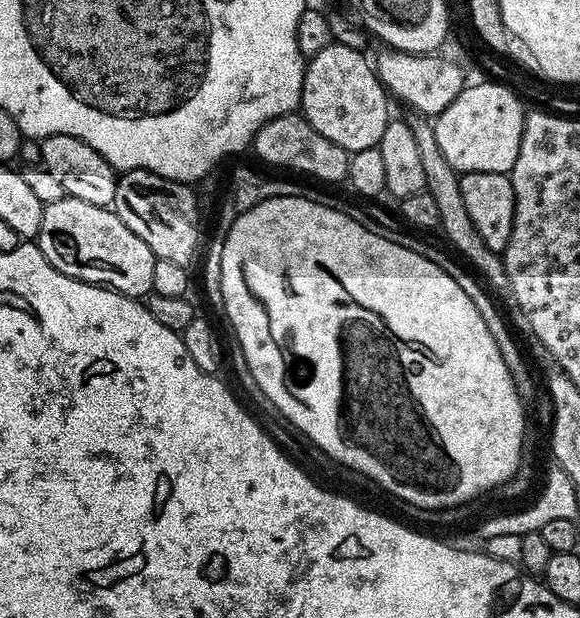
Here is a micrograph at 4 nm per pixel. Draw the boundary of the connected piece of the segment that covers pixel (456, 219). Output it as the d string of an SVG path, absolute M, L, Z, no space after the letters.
M419 114L409 115L407 121L410 131L414 133L414 143L418 146L418 155L422 158L424 187L438 206L438 218L442 233L444 232L445 238L465 256L463 259L483 277L489 289L495 290L497 288L498 291L507 293L509 291L508 275L504 269L504 261L497 253L491 252L486 246L486 242L482 242L482 236L478 234L474 220L470 218L470 212L466 210L466 202L462 198L462 190L460 189L460 176L446 162L446 158L442 158L442 150L438 147L433 121L427 115Z

